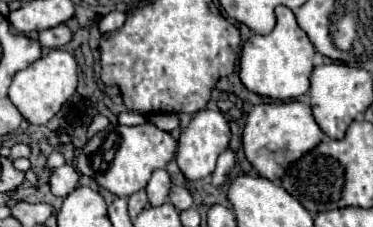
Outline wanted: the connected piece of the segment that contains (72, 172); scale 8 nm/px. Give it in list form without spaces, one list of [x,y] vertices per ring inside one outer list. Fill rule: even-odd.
[[[72,165],[56,167],[50,173],[50,189],[58,197],[66,197],[68,193],[72,193],[76,189],[78,179],[80,179],[80,175],[78,175],[78,171]]]

